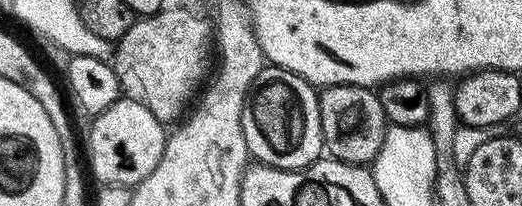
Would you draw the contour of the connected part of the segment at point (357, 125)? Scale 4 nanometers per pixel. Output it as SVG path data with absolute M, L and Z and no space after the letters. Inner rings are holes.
M328 84L318 92L318 109L325 151L345 164L372 165L388 131L387 116L379 93L355 84Z

